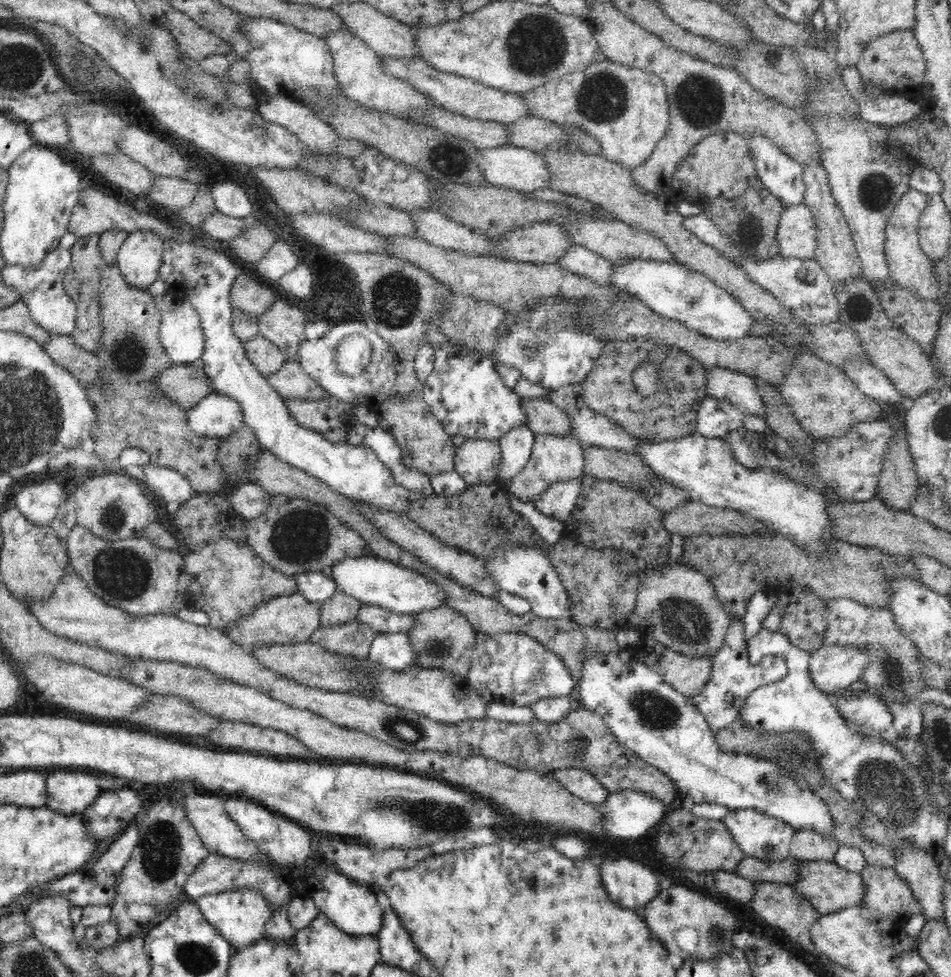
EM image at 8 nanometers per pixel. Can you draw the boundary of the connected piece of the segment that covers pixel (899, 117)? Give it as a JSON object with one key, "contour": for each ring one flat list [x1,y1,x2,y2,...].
{"contour":[[856,66,844,68,842,77,850,96,853,96,860,107,861,118,867,122,895,127,921,114,919,97,910,92,904,94,888,92,879,95,866,93,863,78]]}

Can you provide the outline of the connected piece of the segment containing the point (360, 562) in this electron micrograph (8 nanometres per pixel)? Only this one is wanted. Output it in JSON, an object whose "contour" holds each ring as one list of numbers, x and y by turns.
{"contour":[[346,557,331,566,332,580,337,592,353,596,363,602,387,608,400,614,417,613,431,608,445,606,446,593,438,589,425,574,394,564,379,557]]}

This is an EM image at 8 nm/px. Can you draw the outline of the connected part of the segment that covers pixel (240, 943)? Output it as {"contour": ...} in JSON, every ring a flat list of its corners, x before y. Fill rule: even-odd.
{"contour":[[248,887,210,893,199,896,194,901,200,907,208,923,219,931,219,934,231,944,233,950,246,948,264,938,266,924,274,916,274,909,268,906,266,897,258,889]]}

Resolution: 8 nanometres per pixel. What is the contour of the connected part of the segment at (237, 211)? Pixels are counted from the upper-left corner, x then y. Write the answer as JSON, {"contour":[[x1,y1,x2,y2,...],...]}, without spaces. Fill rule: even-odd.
{"contour":[[234,181,216,182,211,188,217,210,244,218,252,214,252,204,246,190]]}

